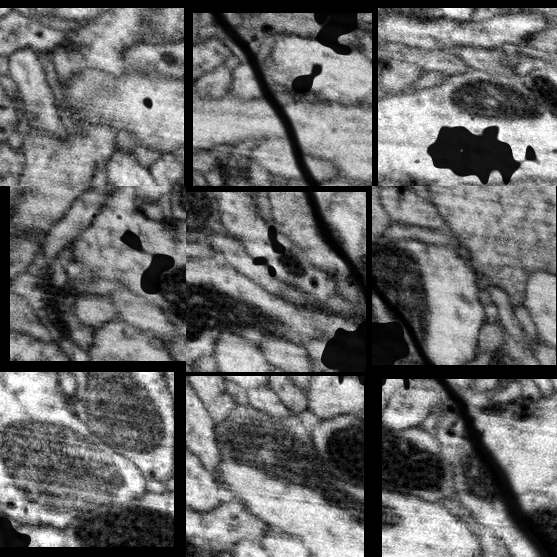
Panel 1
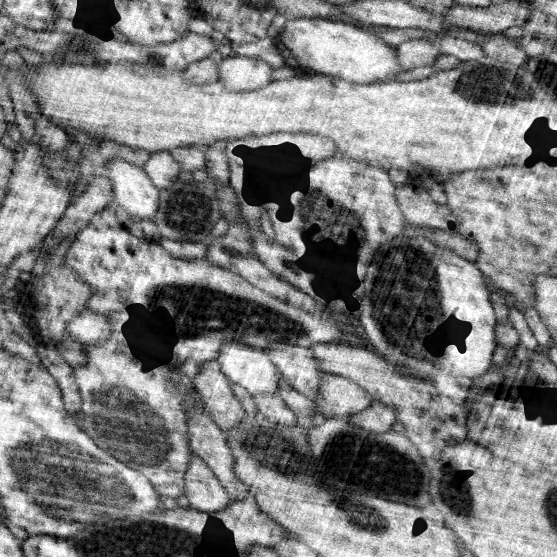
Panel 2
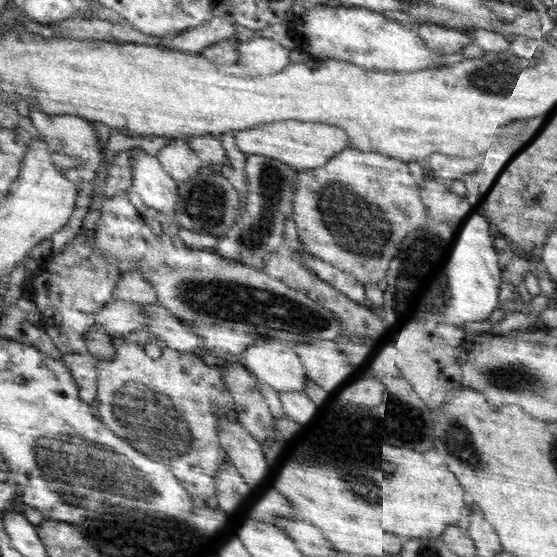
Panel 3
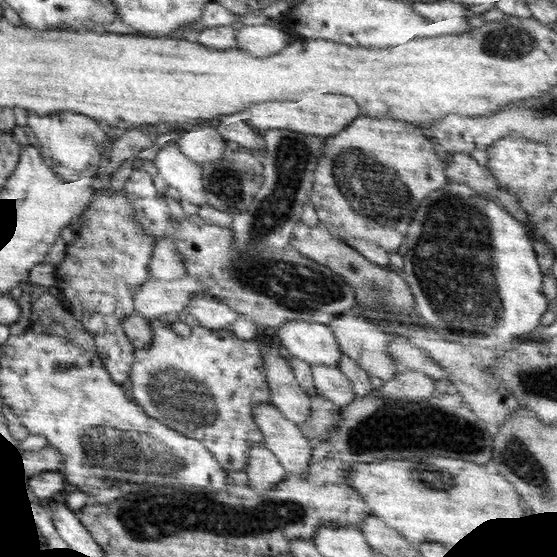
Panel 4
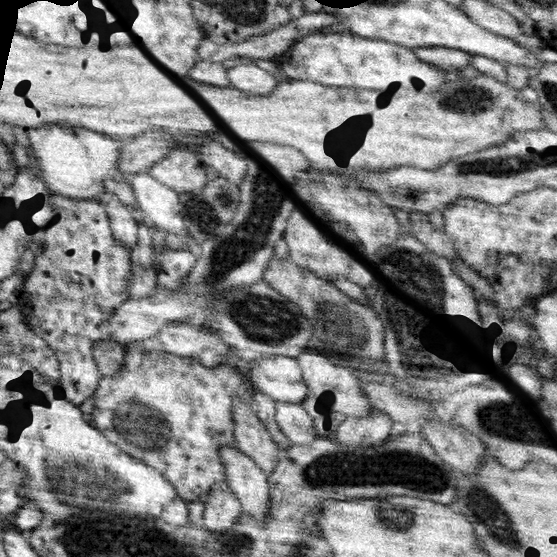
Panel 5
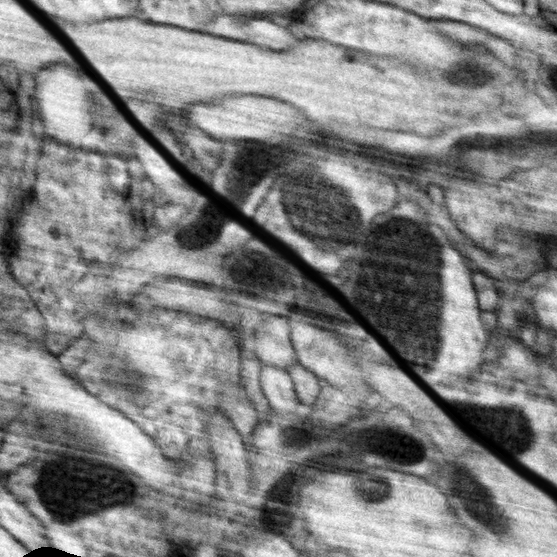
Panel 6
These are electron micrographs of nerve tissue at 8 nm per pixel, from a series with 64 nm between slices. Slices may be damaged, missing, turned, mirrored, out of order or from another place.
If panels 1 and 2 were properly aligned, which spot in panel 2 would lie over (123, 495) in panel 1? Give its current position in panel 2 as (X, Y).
(132, 508)

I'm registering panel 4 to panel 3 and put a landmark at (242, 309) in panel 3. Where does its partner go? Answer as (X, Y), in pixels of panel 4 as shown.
(267, 282)

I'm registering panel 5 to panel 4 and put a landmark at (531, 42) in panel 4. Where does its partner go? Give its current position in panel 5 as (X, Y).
(495, 98)

